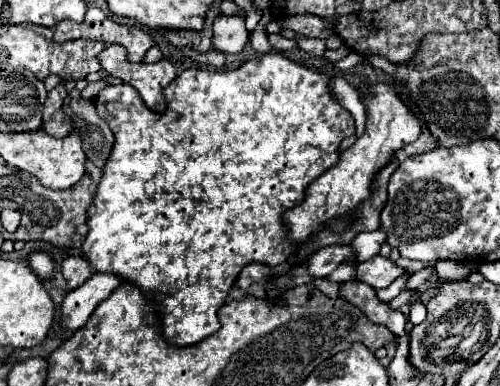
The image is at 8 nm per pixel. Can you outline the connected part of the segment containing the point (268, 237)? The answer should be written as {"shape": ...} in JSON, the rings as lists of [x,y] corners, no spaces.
{"shape":[[[266,53],[258,59],[246,61],[238,69],[218,69],[218,71],[208,71],[208,69],[186,69],[182,71],[166,89],[166,111],[156,113],[150,111],[138,91],[130,83],[120,83],[120,85],[108,85],[104,87],[98,97],[94,99],[94,105],[102,119],[108,121],[110,129],[114,131],[116,145],[112,149],[112,155],[102,171],[102,181],[96,189],[94,197],[94,211],[88,219],[88,235],[82,245],[82,253],[88,257],[90,265],[98,273],[116,273],[126,281],[132,281],[138,285],[144,293],[160,293],[154,295],[158,299],[158,313],[162,315],[162,331],[168,343],[172,345],[194,345],[212,333],[220,329],[218,321],[218,309],[224,305],[230,287],[234,285],[236,277],[240,271],[250,265],[250,263],[264,263],[268,267],[276,267],[288,259],[288,255],[294,253],[294,241],[288,237],[288,227],[282,221],[282,215],[302,203],[304,199],[304,189],[308,183],[312,183],[316,177],[326,173],[330,167],[338,163],[338,145],[344,137],[354,135],[354,117],[332,97],[330,91],[330,79],[322,73],[310,71],[282,53]]]}

